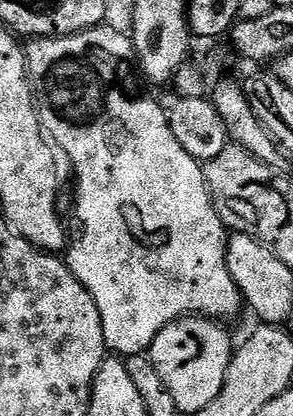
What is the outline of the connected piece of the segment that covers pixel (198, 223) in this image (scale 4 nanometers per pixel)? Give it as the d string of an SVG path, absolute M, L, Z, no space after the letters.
M105 23L97 25L95 29L87 29L69 37L32 39L26 45L28 79L32 82L32 91L40 114L40 124L50 134L51 140L61 150L64 148L68 152L68 161L72 164L73 171L76 172L76 221L80 224L80 234L73 241L71 238L70 244L67 246L66 264L70 272L78 279L78 283L82 283L82 287L86 287L86 291L90 291L90 295L98 307L98 315L102 315L105 346L113 354L124 359L147 354L151 350L156 336L168 324L172 321L179 321L181 317L199 315L217 323L228 323L231 317L239 315L240 309L245 308L244 297L240 294L240 288L234 283L234 279L230 279L230 271L228 270L228 238L230 233L214 207L201 162L195 161L190 155L186 155L182 143L178 143L178 139L174 139L174 131L170 131L165 106L160 106L158 102L151 101L148 97L127 97L122 90L112 89L112 77L123 75L124 64L128 61L128 52L131 54L133 49L134 42L129 34L114 31L113 27Z

